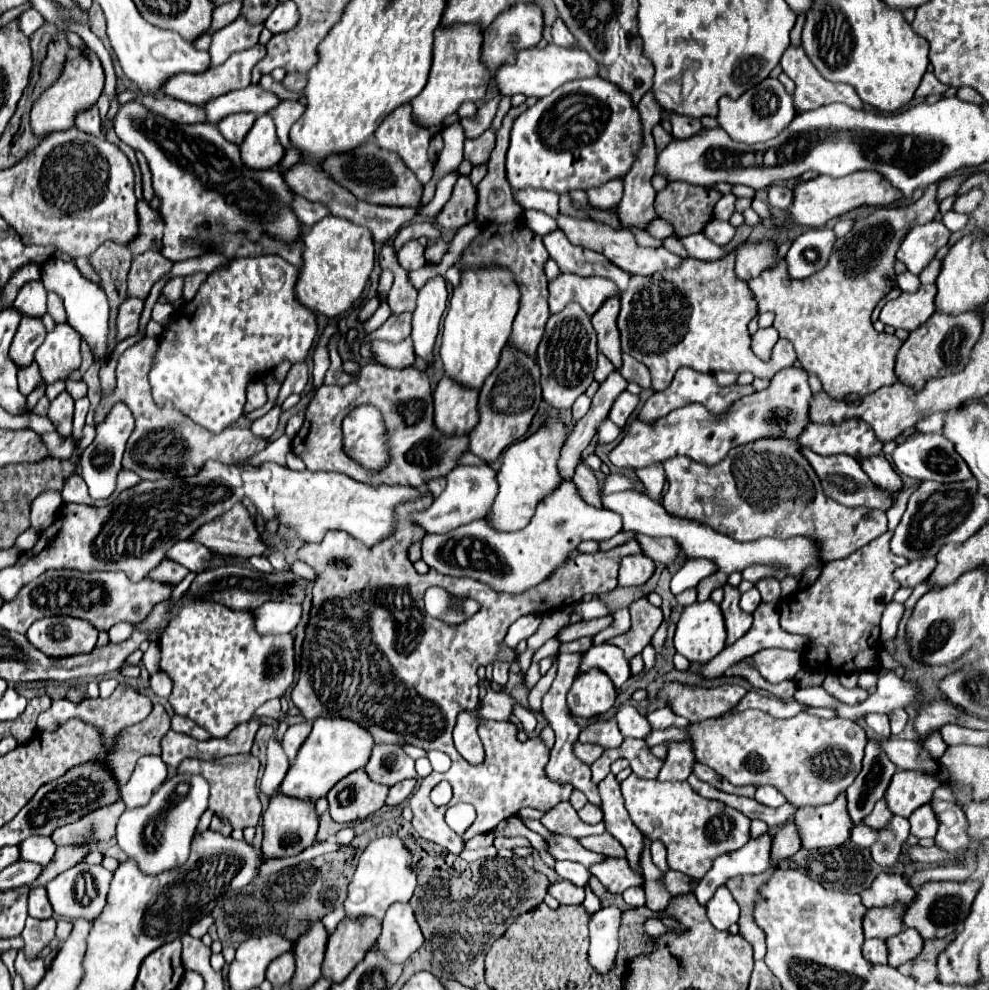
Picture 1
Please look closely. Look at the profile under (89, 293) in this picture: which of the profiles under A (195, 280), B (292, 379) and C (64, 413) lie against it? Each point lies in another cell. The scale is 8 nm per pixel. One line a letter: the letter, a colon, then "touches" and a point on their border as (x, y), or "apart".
A: apart
B: apart
C: apart

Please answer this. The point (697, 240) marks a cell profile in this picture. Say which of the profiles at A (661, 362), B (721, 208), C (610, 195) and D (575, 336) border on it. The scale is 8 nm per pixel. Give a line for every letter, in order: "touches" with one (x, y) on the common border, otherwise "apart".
A: touches (707, 260)
B: apart
C: apart
D: apart

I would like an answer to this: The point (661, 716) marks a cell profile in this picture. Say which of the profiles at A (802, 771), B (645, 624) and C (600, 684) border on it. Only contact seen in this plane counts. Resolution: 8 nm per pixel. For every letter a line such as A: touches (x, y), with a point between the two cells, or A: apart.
A: touches (672, 727)
B: apart
C: apart

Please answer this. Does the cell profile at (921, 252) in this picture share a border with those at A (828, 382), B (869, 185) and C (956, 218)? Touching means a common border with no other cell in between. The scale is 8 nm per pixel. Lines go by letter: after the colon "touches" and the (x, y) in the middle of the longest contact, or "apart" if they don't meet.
A: touches (908, 232)
B: apart
C: touches (944, 225)

